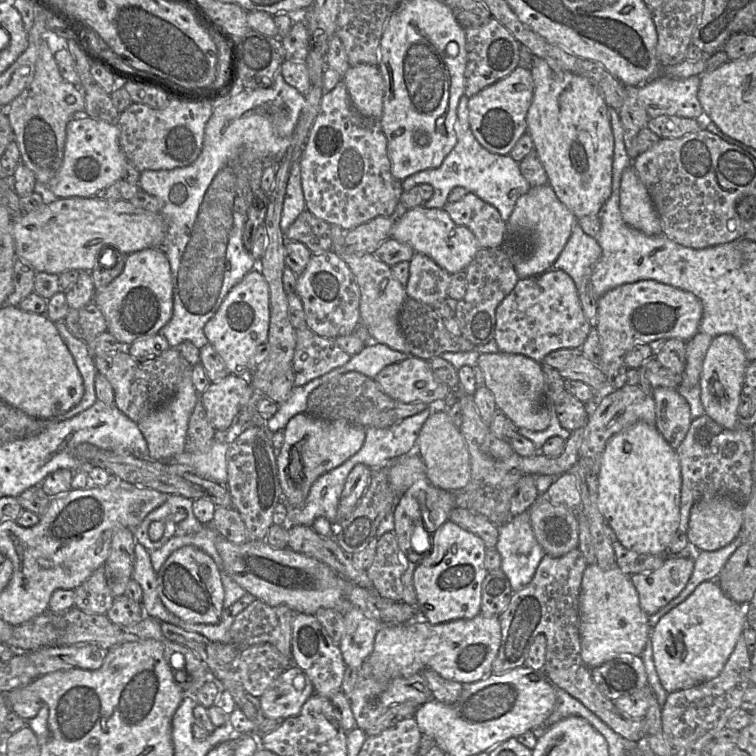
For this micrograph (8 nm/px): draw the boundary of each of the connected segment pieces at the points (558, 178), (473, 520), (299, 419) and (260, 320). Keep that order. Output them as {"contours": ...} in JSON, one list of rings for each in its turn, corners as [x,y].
{"contours":[[[[533,56],[530,71],[534,91],[526,115],[527,133],[545,169],[548,184],[577,220],[584,216],[597,216],[612,191],[614,141],[607,104],[587,78],[568,71],[553,70],[545,59]]],[[[455,507],[450,513],[449,520],[480,537],[487,549],[496,548],[499,529],[484,516],[466,508]]],[[[306,413],[292,417],[284,429],[283,446],[276,455],[283,503],[303,508],[313,483],[357,453],[365,438],[366,428],[346,420],[319,419]]],[[[252,269],[228,292],[214,316],[206,322],[204,334],[229,373],[246,376],[268,354],[269,322],[269,287],[262,273]]]]}

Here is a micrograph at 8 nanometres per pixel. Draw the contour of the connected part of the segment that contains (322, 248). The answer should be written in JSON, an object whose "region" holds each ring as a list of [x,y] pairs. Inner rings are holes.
{"region":[[[304,210],[285,233],[287,241],[303,243],[312,254],[332,251],[331,225]]]}

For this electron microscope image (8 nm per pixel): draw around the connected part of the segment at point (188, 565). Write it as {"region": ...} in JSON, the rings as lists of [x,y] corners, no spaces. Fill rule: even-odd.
{"region":[[[193,545],[175,550],[157,572],[157,591],[163,605],[178,618],[193,624],[217,624],[224,611],[225,592],[214,560]]]}

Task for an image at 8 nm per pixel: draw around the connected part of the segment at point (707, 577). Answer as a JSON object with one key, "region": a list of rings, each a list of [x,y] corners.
{"region":[[[737,536],[730,544],[716,551],[700,551],[688,543],[688,550],[686,551],[689,551],[689,554],[695,561],[692,575],[685,588],[676,598],[658,612],[649,616],[650,627],[653,629],[662,616],[684,601],[700,583],[715,581],[728,559],[741,544],[741,536]]]}

